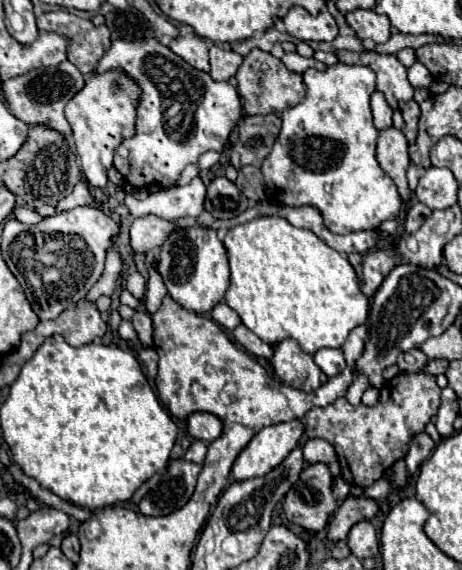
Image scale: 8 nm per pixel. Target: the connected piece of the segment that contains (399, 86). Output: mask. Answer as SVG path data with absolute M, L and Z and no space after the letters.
M367 51L359 55L359 65L365 65L377 75L377 91L381 91L393 111L405 107L409 99L413 99L415 89L407 81L407 69L399 63L395 55L379 55L375 51Z

